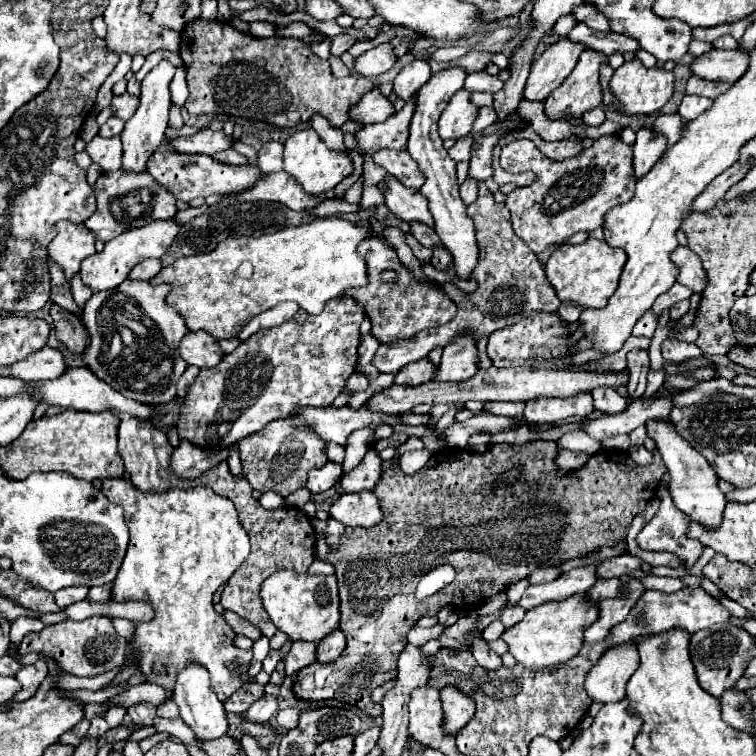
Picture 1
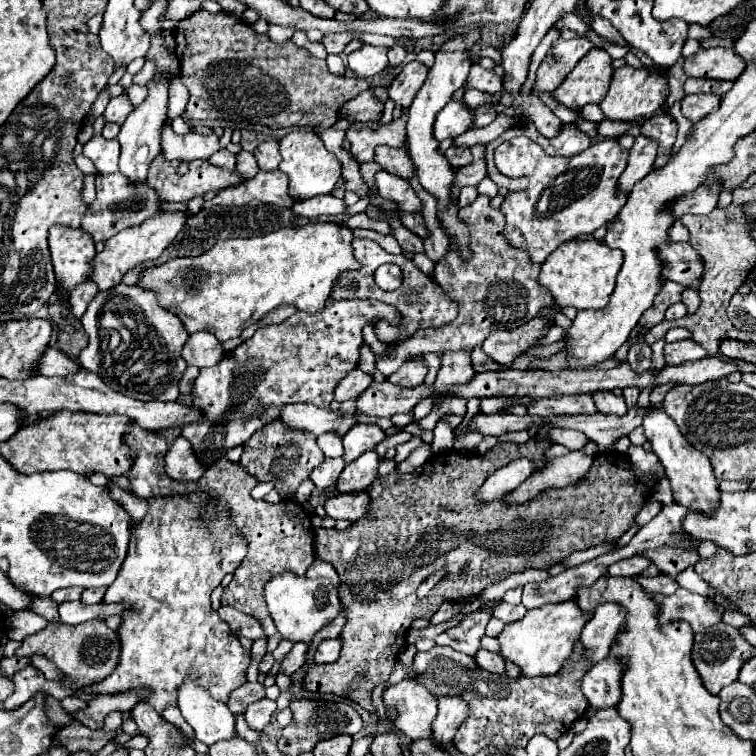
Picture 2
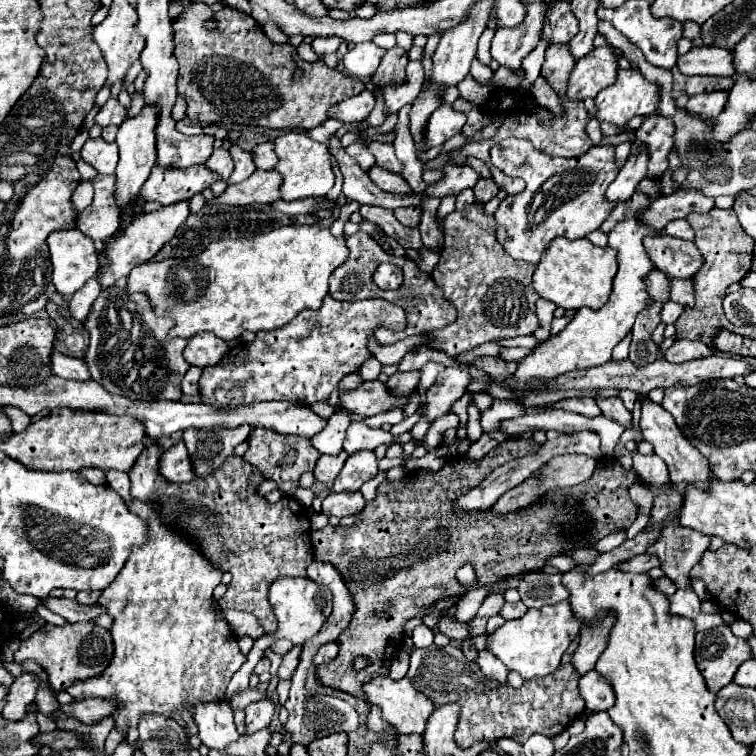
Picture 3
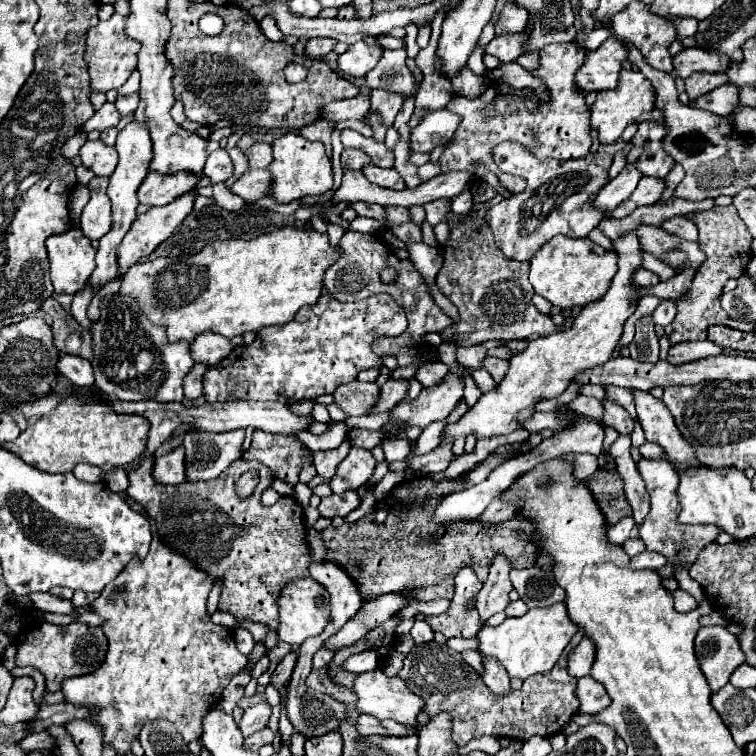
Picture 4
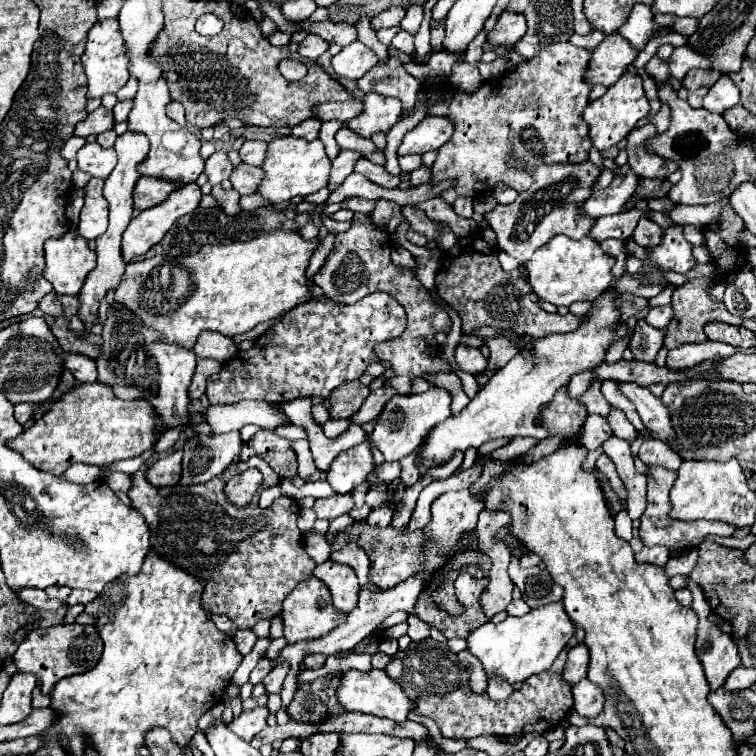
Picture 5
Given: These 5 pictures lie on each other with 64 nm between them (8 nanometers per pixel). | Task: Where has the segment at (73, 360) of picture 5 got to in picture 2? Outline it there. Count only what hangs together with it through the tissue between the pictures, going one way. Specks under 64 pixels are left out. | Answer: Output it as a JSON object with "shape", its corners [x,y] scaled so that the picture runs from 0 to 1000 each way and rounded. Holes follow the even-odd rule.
{"shape":[[[63,460],[58,476],[53,476],[50,492],[56,497],[93,497],[95,492],[106,492],[106,484],[95,479],[87,468],[74,460]]]}

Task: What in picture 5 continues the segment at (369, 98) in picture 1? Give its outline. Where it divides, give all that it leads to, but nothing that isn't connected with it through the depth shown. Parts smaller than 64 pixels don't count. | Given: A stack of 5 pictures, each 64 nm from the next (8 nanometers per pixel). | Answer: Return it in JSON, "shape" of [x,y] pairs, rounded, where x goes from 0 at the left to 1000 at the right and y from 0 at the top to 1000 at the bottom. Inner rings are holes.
{"shape":[[[458,132],[458,135],[431,135],[431,138],[421,138],[415,143],[415,156],[423,161],[434,161],[434,159],[447,159],[447,161],[458,161],[468,153],[474,153],[479,148],[479,135],[476,132]]]}

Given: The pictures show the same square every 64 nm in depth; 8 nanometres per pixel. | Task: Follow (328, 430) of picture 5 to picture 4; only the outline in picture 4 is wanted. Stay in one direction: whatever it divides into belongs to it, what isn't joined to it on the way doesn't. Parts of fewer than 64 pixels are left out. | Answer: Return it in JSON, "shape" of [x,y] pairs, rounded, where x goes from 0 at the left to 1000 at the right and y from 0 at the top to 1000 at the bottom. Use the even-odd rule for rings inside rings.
{"shape":[[[505,545],[505,548],[489,548],[489,550],[476,550],[476,553],[468,553],[468,550],[460,550],[455,556],[458,566],[481,566],[481,569],[503,569],[508,561],[511,561],[511,548],[513,545]]]}

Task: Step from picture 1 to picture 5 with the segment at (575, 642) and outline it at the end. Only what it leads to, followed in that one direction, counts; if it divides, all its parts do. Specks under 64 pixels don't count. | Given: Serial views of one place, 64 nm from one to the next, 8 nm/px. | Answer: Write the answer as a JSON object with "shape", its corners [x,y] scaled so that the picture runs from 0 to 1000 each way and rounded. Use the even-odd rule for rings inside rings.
{"shape":[[[733,796],[714,804],[704,804],[690,817],[672,815],[661,825],[643,823],[619,839],[616,860],[638,876],[638,884],[648,897],[661,894],[675,905],[683,905],[683,902],[693,902],[698,894],[709,889],[725,886],[735,873],[735,868],[741,865],[741,860],[759,841],[759,833],[762,828],[754,823],[743,796]]]}

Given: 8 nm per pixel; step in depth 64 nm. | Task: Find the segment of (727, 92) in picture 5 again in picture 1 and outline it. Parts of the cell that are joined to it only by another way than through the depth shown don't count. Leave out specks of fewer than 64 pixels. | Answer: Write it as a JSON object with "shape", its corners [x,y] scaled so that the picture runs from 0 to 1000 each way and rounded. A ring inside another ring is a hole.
{"shape":[[[905,127],[902,130],[902,138],[899,138],[899,146],[897,146],[897,151],[902,153],[902,156],[907,156],[907,159],[918,159],[921,153],[926,153],[929,148],[934,148],[937,146],[937,140],[942,140],[944,138],[944,132],[939,132],[939,130],[929,130],[929,127]]]}

